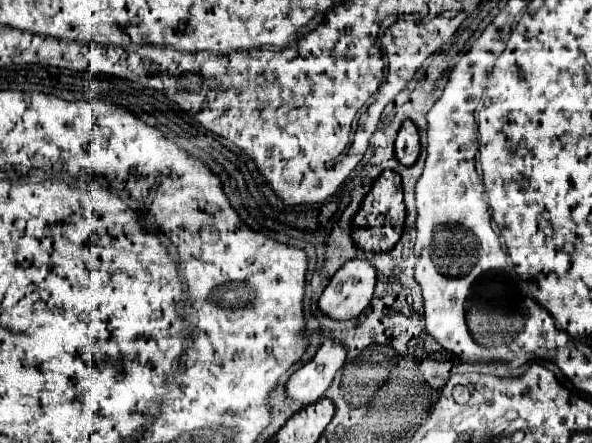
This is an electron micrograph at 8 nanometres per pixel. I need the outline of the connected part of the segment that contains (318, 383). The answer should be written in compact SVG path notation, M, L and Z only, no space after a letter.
M332 339L324 341L322 347L312 357L312 361L302 365L290 375L286 383L288 397L300 401L302 405L318 401L326 393L336 371L344 363L346 363L346 347L340 341Z

